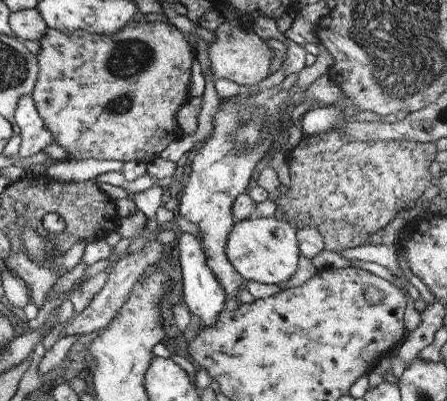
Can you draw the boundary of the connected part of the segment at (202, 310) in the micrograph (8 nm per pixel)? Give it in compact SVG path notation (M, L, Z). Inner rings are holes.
M183 233L178 241L179 259L182 269L183 279L183 304L189 309L189 313L196 320L201 319L201 328L215 325L219 313L223 311L223 305L228 298L223 292L215 273L207 267L207 255L201 249L201 241L191 233Z

